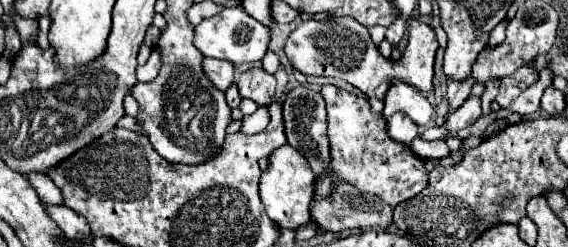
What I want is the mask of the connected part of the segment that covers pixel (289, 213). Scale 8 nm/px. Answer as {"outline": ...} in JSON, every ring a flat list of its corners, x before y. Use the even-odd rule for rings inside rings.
{"outline":[[287,143,277,147,273,155,269,155,267,169,261,173,259,181,261,201,265,205,267,215,281,227,281,229,297,229,305,223,309,223,309,203,313,199,313,171,309,169,309,163,305,157]]}

